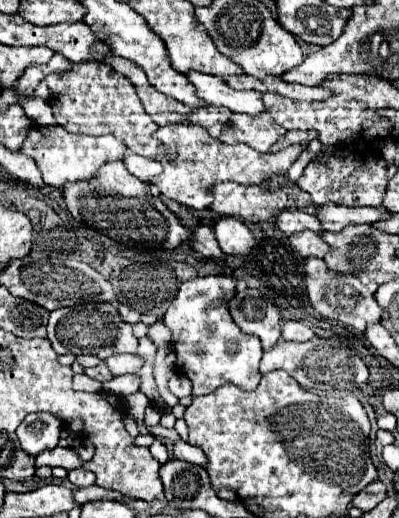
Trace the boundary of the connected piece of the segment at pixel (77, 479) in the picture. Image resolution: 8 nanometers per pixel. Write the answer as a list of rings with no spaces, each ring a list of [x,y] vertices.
[[[76,468],[70,472],[70,482],[76,486],[76,488],[84,488],[84,486],[92,486],[94,484],[94,474],[84,470],[84,468]]]

